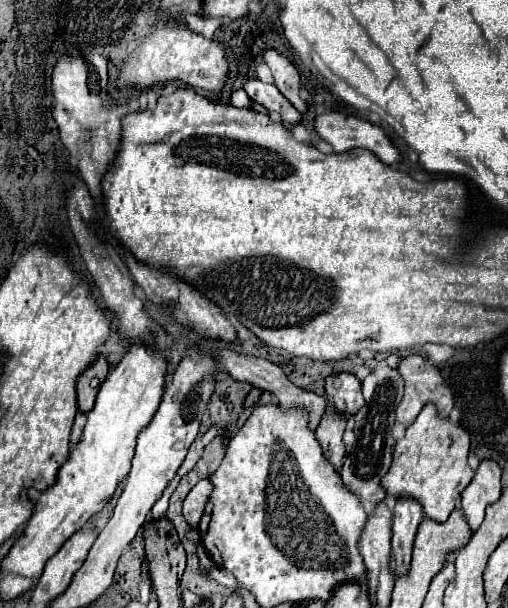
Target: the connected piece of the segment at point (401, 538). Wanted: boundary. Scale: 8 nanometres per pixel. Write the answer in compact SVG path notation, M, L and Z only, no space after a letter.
M399 496L393 508L393 542L391 542L391 556L395 574L405 574L411 564L411 550L415 542L417 526L423 520L423 508L415 498Z

